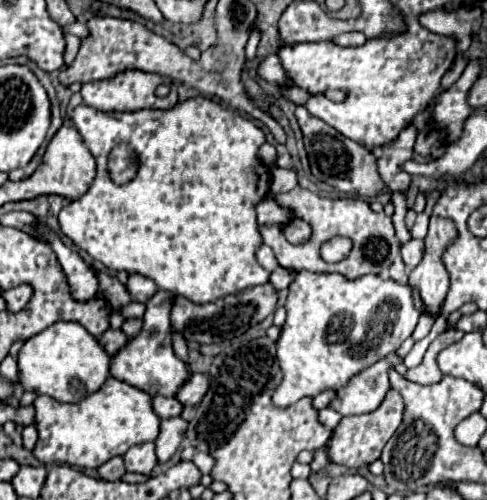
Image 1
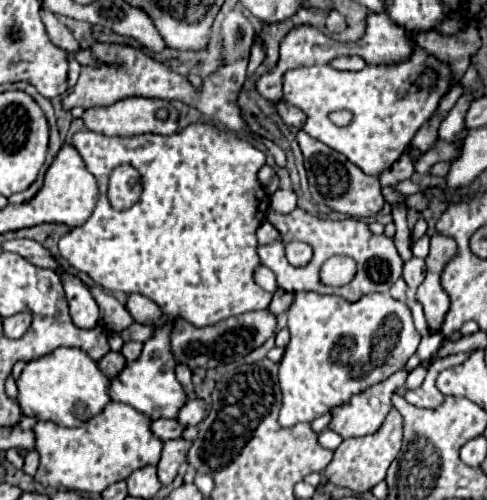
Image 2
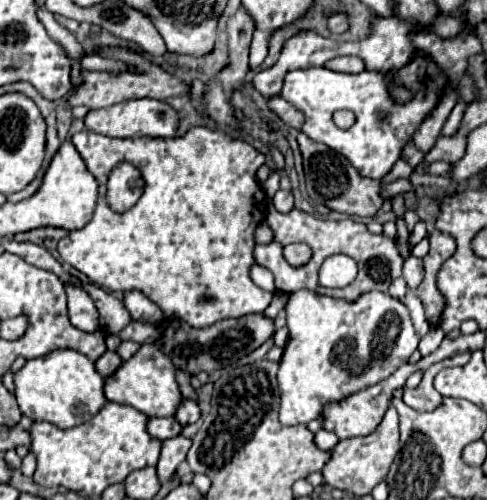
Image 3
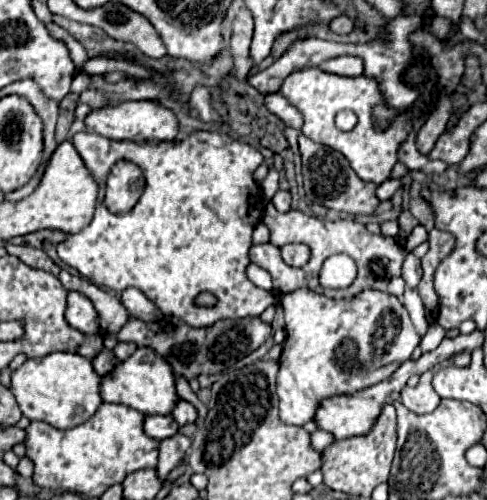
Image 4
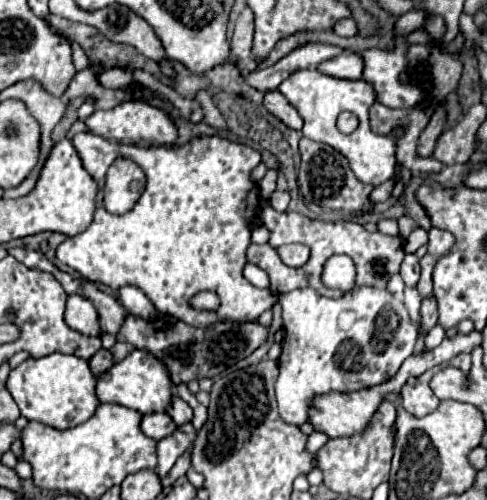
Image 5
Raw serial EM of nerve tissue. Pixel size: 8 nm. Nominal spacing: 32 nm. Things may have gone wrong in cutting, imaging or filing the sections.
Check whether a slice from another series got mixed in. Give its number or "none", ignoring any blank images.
none

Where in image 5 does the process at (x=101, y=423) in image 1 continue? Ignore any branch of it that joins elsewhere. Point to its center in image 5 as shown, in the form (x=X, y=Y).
(x=100, y=453)

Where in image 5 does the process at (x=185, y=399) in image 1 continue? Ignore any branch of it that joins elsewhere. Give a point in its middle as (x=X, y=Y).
(x=181, y=411)

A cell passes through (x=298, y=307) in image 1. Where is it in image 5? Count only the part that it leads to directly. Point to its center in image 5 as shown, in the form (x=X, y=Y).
(x=348, y=344)

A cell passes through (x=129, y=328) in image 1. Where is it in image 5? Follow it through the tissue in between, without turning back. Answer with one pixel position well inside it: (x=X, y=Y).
(x=120, y=350)

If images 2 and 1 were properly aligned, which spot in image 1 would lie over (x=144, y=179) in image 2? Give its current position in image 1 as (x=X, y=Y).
(x=143, y=156)

